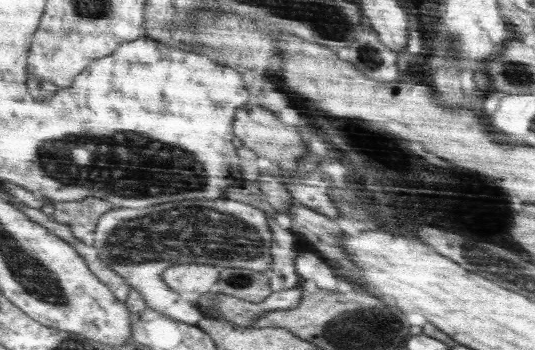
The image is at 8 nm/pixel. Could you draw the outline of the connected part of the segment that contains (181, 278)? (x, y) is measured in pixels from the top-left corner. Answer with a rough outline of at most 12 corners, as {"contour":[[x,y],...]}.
{"contour":[[211,264],[167,268],[162,278],[183,299],[210,294],[220,274]]}

